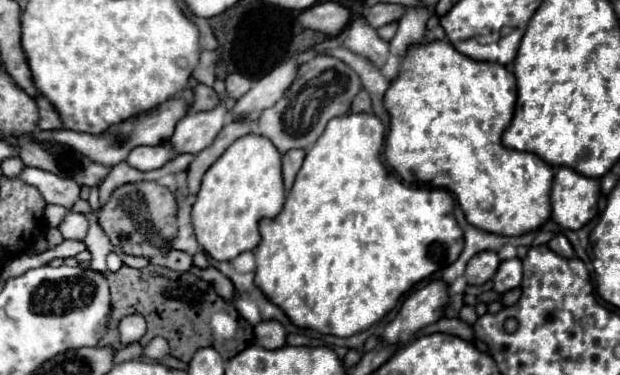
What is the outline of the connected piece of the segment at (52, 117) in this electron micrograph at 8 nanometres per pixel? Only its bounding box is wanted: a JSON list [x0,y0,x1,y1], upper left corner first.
[35,94,63,130]

